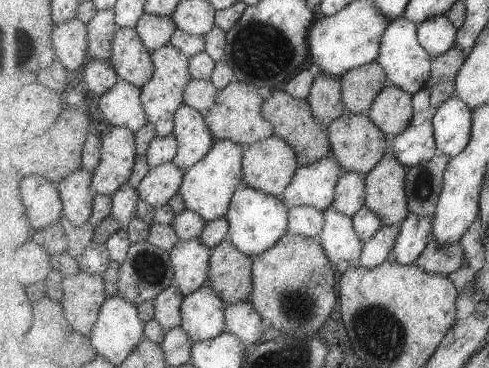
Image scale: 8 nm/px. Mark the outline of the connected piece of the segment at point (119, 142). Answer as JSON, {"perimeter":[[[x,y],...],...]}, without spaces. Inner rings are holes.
{"perimeter":[[[112,127],[101,138],[101,164],[94,171],[96,194],[113,195],[129,183],[136,167],[136,134],[125,127]]]}

